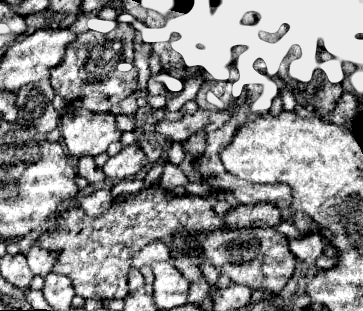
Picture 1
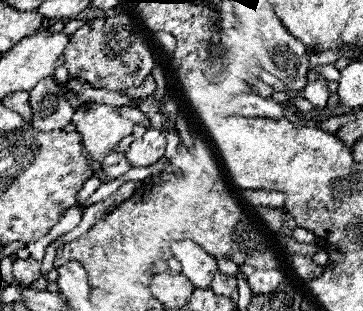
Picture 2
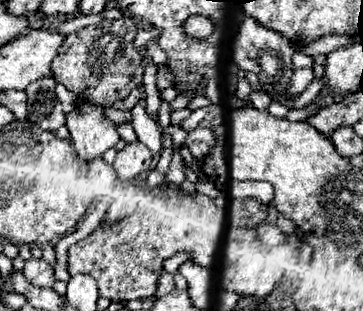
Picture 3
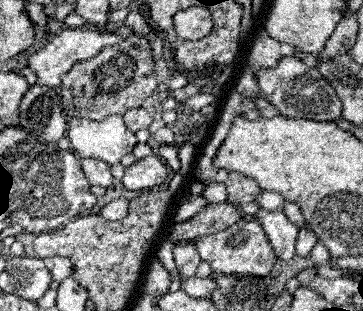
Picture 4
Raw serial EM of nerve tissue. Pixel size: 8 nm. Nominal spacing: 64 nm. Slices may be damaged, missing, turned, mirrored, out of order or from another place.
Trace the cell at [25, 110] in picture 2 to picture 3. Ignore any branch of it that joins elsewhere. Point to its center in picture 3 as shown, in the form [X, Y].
[15, 101]

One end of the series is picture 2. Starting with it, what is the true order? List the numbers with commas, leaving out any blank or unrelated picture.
2, 3, 1, 4

